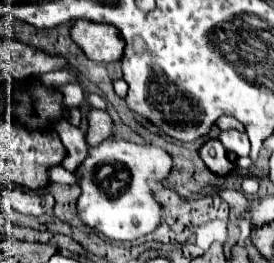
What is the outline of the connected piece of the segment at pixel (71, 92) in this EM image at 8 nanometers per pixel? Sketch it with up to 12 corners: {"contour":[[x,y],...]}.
{"contour":[[78,83],[58,87],[66,109],[78,107],[84,91]]}

